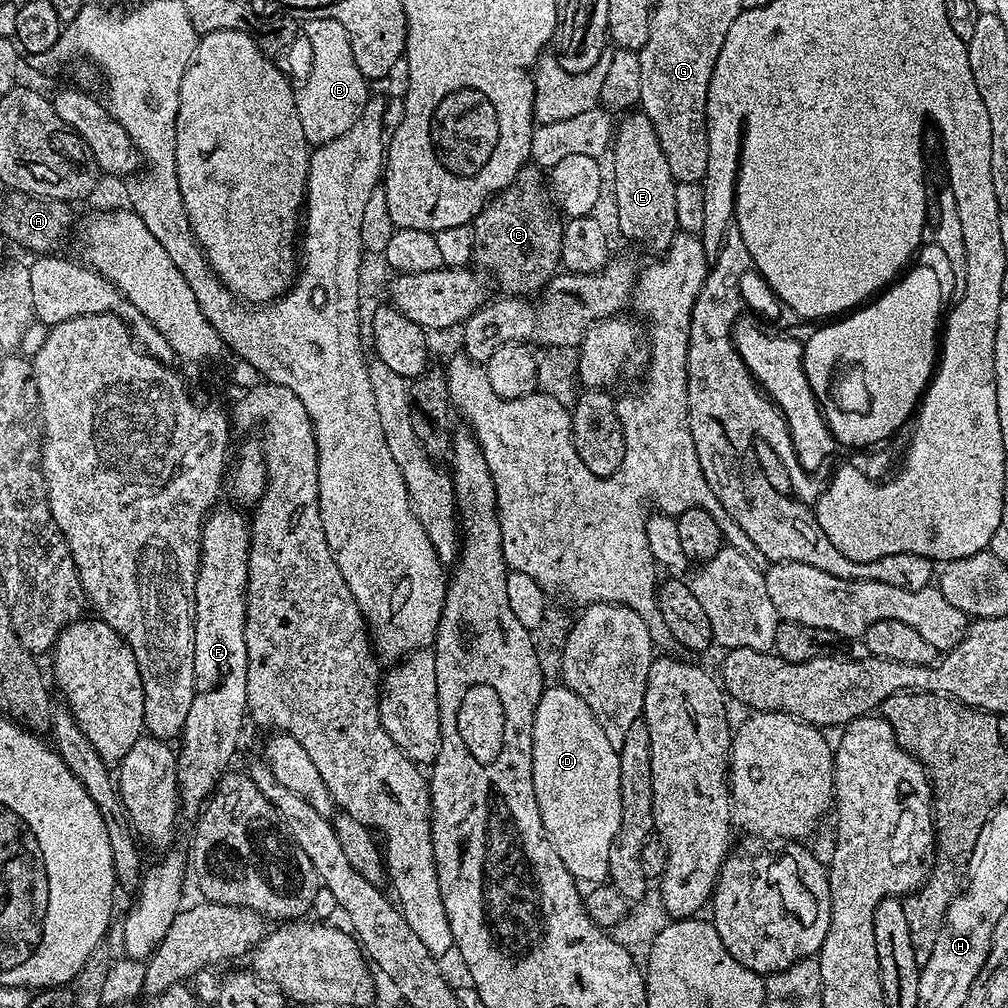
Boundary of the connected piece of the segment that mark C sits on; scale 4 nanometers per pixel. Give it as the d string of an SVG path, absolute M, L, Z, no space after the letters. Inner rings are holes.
M532 162L525 164L524 169L514 178L514 182L503 188L501 192L497 192L488 201L487 206L476 215L471 225L476 243L472 248L472 259L477 265L480 263L496 279L497 286L502 290L501 293L529 297L547 286L553 276L561 271L560 255L565 221L552 199L545 169L537 167L536 164Z

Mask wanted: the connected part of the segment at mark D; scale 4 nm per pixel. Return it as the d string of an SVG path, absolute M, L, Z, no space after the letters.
M563 686L545 687L534 714L532 731L532 781L538 810L542 814L542 826L552 841L562 866L578 882L588 886L600 886L608 880L610 846L622 822L622 794L620 793L620 754L610 746L598 718L586 706L586 702L574 690Z

